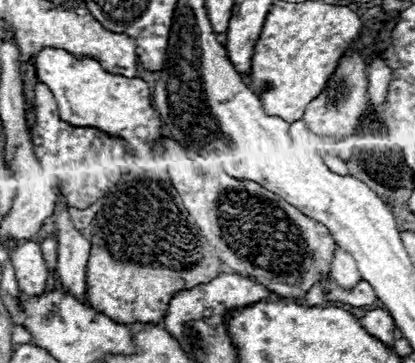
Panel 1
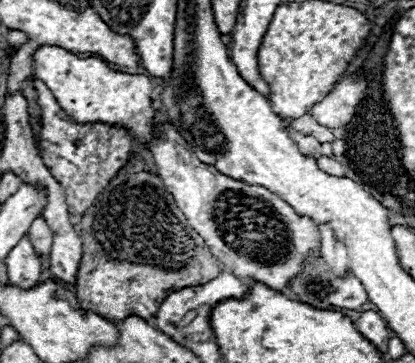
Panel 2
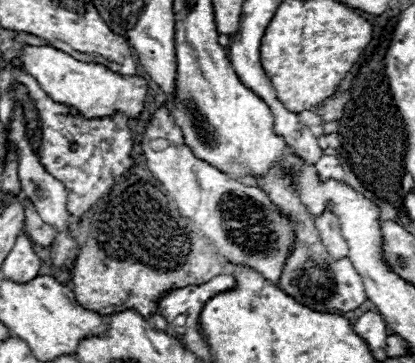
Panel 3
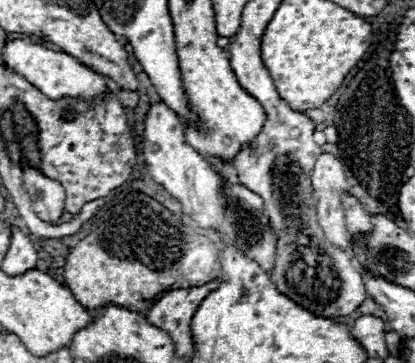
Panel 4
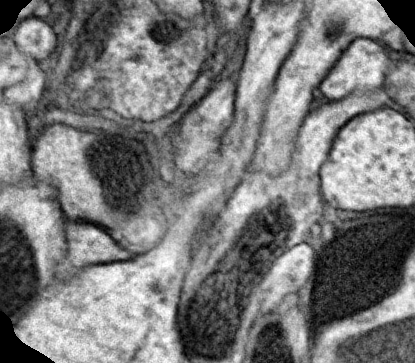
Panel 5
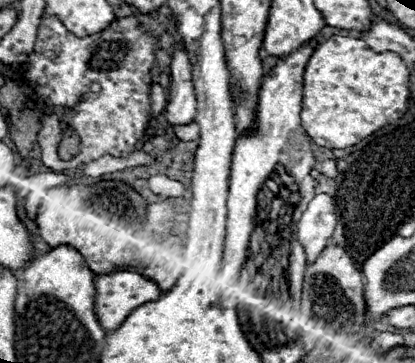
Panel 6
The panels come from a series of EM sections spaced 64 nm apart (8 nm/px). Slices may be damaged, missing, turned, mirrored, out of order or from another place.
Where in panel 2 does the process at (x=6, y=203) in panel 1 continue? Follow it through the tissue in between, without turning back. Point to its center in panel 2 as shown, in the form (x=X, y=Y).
(x=9, y=185)

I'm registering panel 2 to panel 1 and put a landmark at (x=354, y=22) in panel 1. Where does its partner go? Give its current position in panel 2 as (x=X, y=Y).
(x=359, y=21)

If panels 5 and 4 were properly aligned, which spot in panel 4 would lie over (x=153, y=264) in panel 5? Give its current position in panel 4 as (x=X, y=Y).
(x=229, y=278)

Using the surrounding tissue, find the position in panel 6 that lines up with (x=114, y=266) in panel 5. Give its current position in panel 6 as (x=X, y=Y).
(x=161, y=299)

